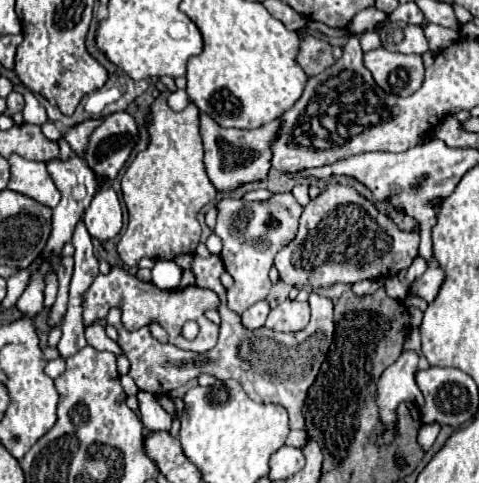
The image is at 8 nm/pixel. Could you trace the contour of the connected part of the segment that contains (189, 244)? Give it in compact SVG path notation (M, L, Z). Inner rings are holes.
M161 94L149 114L149 132L151 132L151 142L145 152L137 154L133 164L127 168L121 188L123 188L123 200L129 210L129 226L119 238L117 252L119 258L127 266L137 266L141 258L151 258L151 260L173 260L179 254L193 254L195 246L199 244L201 236L201 226L197 222L197 212L215 200L217 190L213 188L207 172L205 172L205 150L201 144L201 128L197 124L199 120L199 108L195 104L189 104L183 112L173 112L167 106L167 94Z

